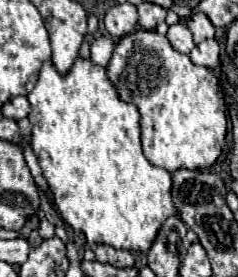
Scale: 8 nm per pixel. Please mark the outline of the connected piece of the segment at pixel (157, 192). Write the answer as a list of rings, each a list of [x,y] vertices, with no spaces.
[[[79,57],[67,77],[61,77],[51,61],[45,61],[39,81],[27,95],[31,103],[29,121],[33,123],[31,147],[53,191],[61,217],[81,231],[87,243],[111,245],[115,249],[145,253],[161,231],[167,217],[177,215],[171,201],[171,173],[147,161],[141,151],[139,111],[135,105],[119,101],[115,87],[107,81],[105,69]]]

